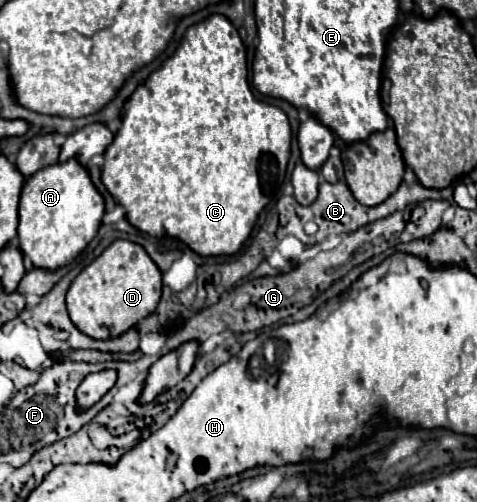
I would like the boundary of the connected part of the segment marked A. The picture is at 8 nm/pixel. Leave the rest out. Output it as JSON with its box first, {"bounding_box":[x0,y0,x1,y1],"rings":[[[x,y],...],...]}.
{"bounding_box":[18,159,104,269],"rings":[[[76,159],[54,163],[30,175],[20,193],[18,243],[34,267],[58,269],[68,265],[98,233],[104,215],[104,197],[94,187],[90,173]]]}

